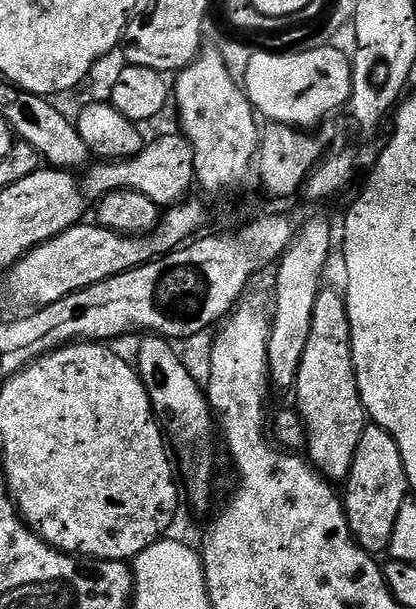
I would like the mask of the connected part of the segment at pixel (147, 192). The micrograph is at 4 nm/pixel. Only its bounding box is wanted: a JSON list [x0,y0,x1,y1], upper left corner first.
[86,133,196,208]

